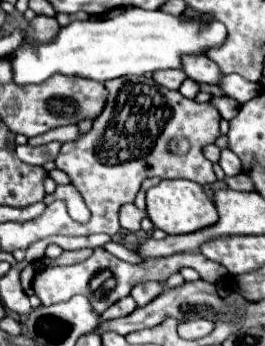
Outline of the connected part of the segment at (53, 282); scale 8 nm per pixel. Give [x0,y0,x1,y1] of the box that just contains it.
[33,248,225,314]

